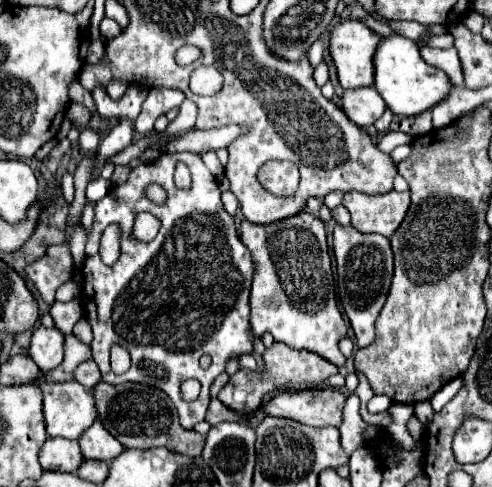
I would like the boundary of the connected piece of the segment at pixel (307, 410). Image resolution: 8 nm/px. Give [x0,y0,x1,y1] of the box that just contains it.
[262,390,346,426]

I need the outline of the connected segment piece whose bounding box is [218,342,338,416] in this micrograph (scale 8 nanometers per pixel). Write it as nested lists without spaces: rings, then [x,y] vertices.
[[[274,342],[272,348],[268,348],[264,352],[264,362],[266,362],[264,374],[250,372],[250,370],[238,370],[234,376],[230,376],[230,382],[218,394],[218,398],[222,400],[224,406],[228,406],[230,410],[234,410],[240,416],[252,416],[262,406],[264,398],[272,392],[290,390],[296,386],[318,386],[332,374],[338,374],[338,366],[330,364],[328,360],[324,360],[308,350],[292,350],[280,342]]]

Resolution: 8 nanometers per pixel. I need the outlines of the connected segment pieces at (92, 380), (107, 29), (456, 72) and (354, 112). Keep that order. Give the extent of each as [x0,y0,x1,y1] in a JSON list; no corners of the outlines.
[[74,360,102,390],[100,17,121,43],[420,46,464,86],[340,86,386,128]]

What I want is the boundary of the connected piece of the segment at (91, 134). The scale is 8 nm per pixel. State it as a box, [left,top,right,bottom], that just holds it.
[79,128,100,153]

